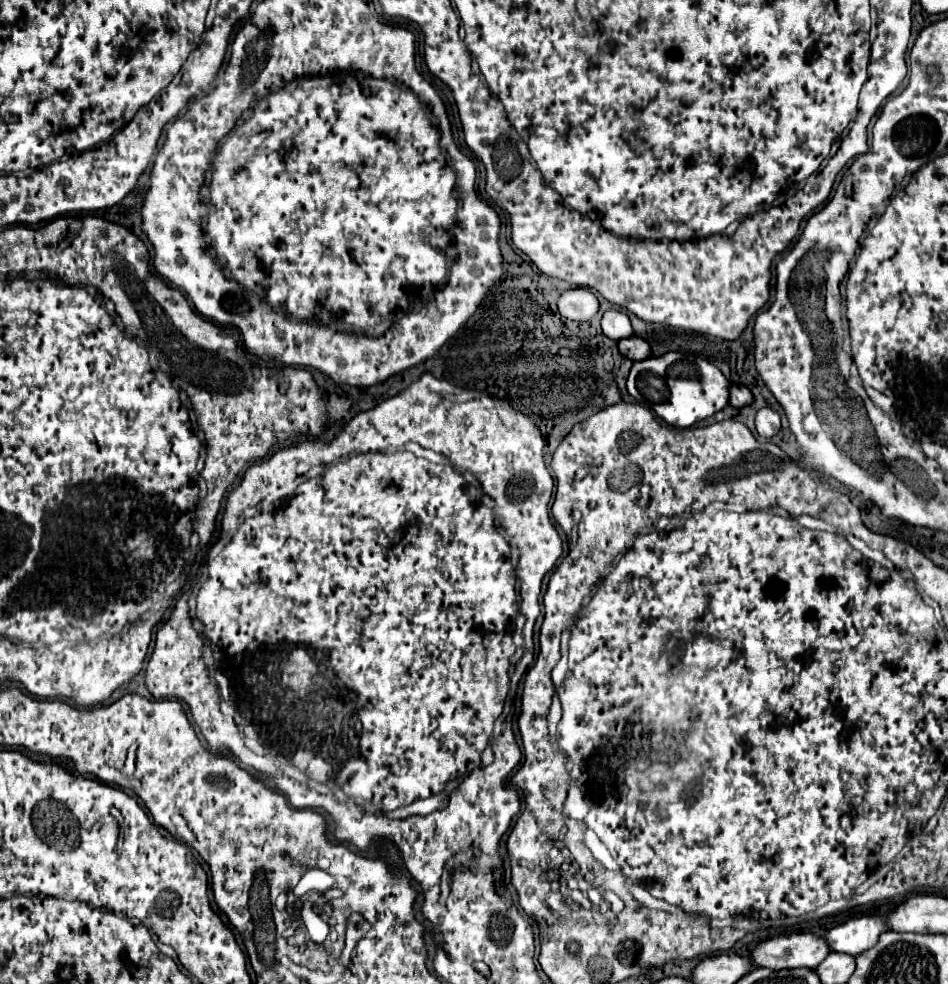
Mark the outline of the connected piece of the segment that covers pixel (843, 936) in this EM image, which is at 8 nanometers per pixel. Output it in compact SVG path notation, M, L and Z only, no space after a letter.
M858 917L850 919L834 929L830 929L824 937L830 951L860 955L872 945L876 945L880 933L886 931L884 919L880 917Z

